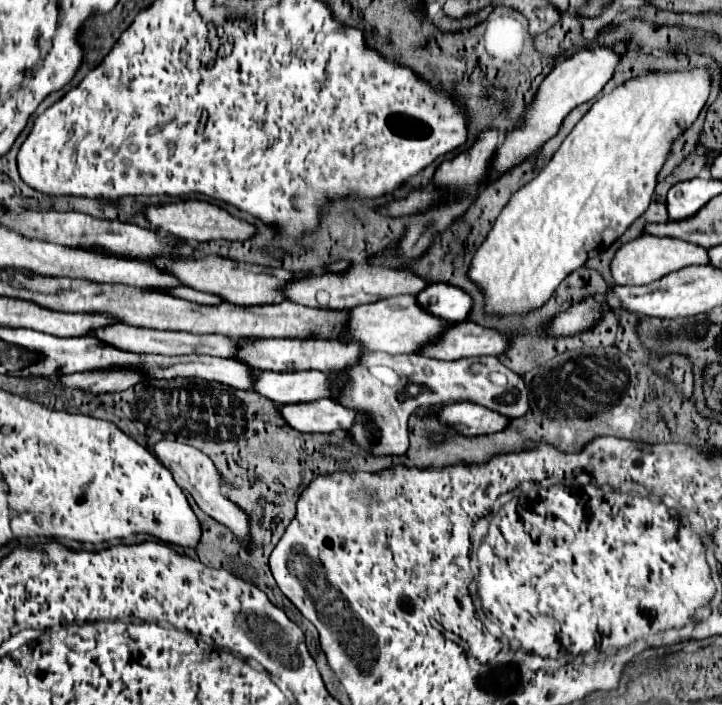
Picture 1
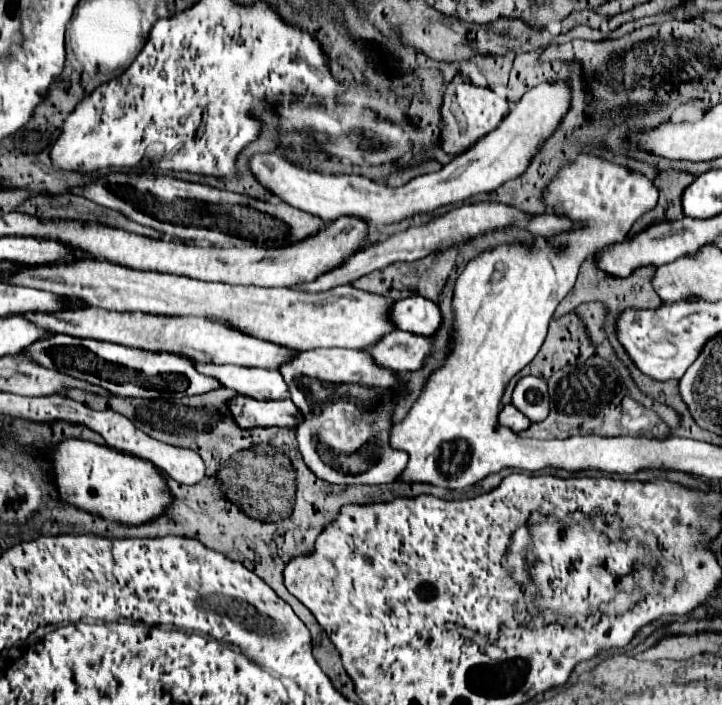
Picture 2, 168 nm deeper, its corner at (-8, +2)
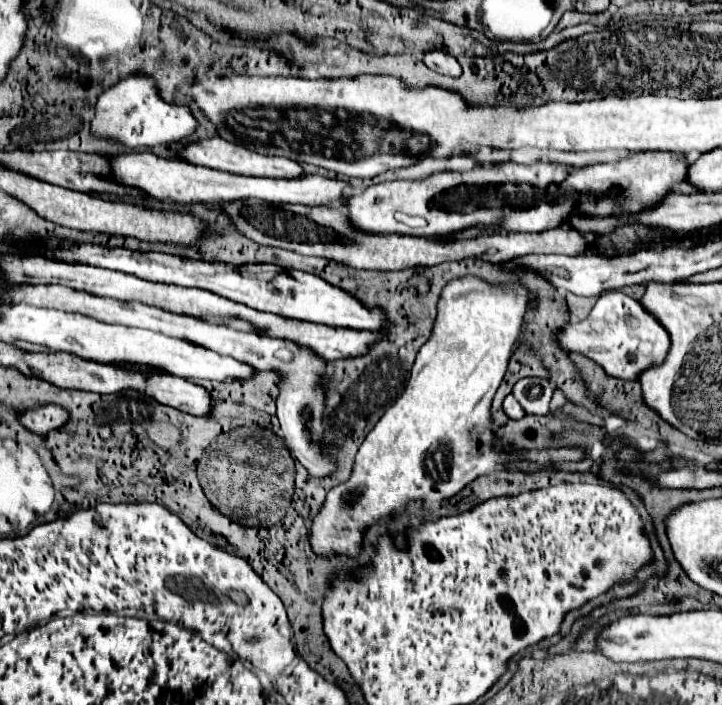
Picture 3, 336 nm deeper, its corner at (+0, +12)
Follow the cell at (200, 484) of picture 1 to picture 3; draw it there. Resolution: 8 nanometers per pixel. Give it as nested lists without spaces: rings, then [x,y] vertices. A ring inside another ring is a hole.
[[[48,404],[48,406],[42,406],[40,410],[26,412],[24,416],[20,416],[20,420],[28,430],[46,434],[46,432],[50,432],[54,428],[60,428],[68,420],[68,412],[62,406]]]

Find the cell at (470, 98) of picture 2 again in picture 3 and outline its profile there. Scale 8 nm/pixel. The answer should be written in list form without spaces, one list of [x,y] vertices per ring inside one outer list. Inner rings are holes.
[[[428,50],[428,52],[424,52],[422,62],[428,68],[432,68],[434,72],[438,72],[438,74],[448,74],[452,78],[458,78],[462,74],[462,68],[456,62],[456,58],[446,54],[446,52],[440,52],[440,50]]]

